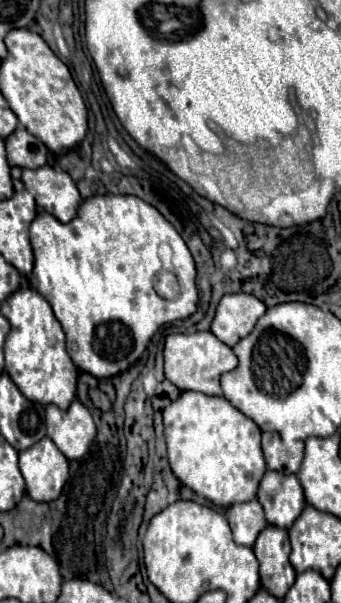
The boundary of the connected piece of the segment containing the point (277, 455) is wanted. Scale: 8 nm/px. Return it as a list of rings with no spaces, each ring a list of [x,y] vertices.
[[[264,432],[262,434],[262,450],[264,450],[266,464],[270,470],[276,470],[282,474],[296,474],[302,464],[304,442],[282,444],[278,434]]]

